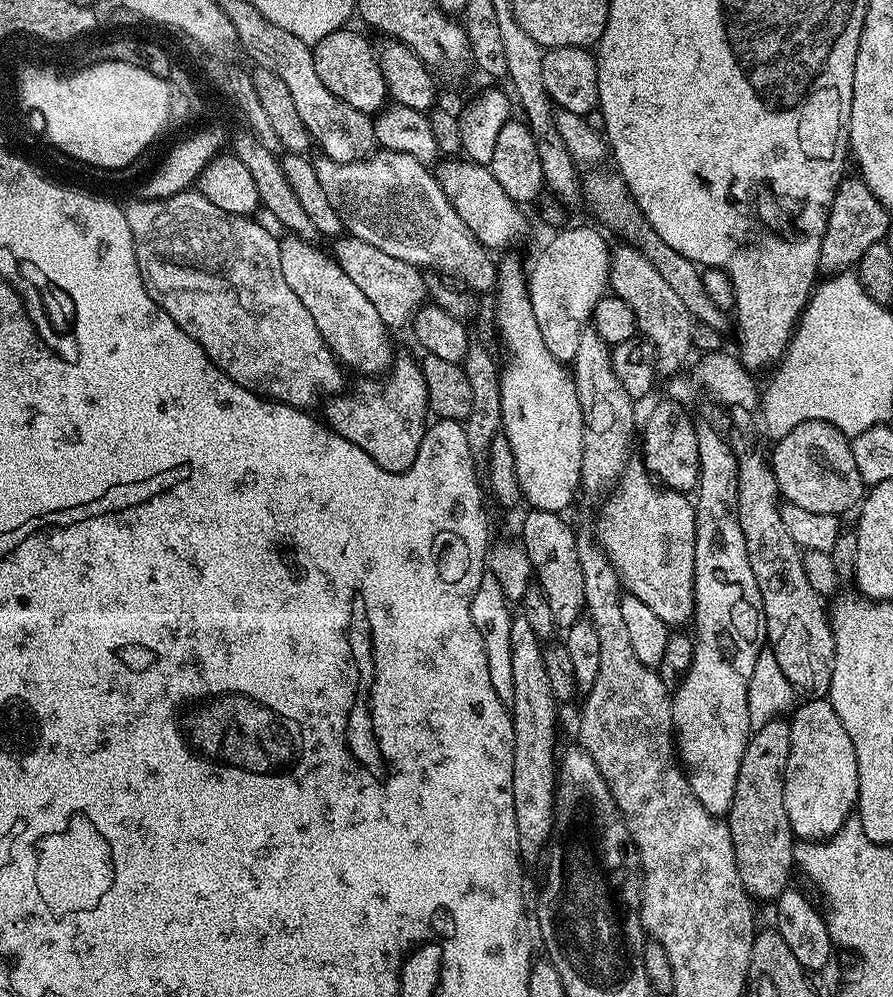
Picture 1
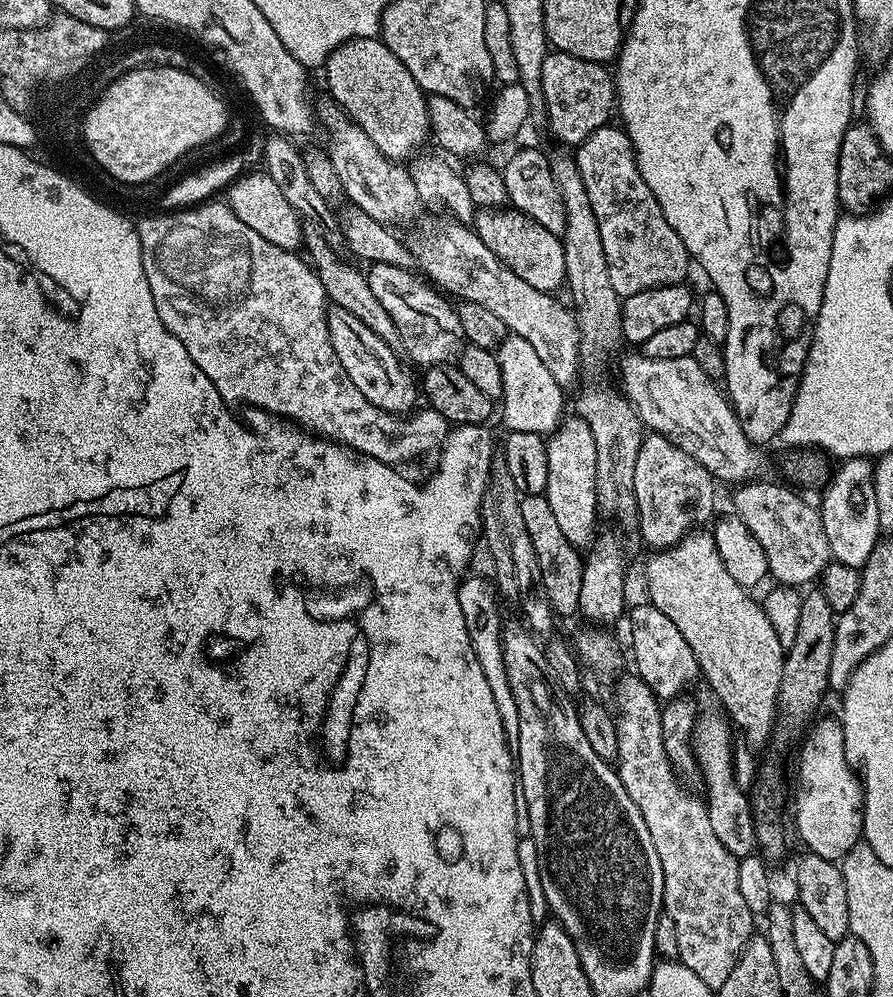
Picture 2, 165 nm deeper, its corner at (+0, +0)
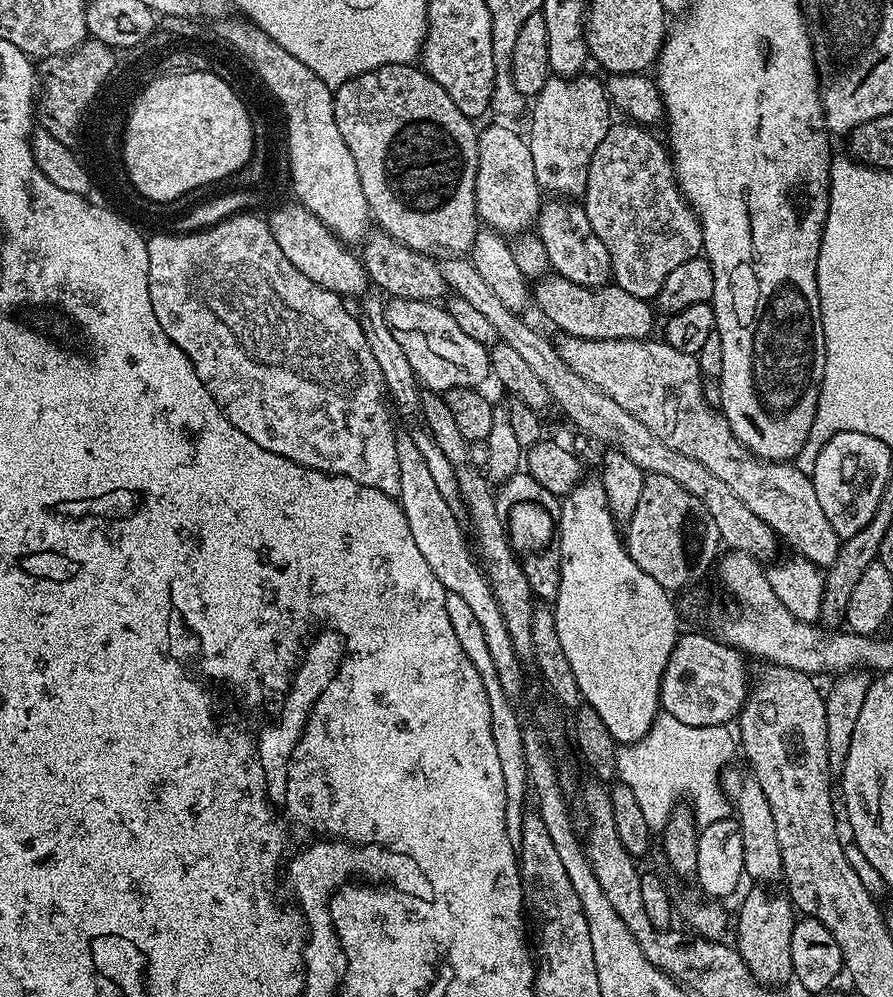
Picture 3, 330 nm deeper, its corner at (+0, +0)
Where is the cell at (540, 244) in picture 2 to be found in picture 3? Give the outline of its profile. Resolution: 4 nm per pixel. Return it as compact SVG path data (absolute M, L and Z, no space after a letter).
M549 274L535 281L530 296L541 314L567 336L583 340L646 340L653 335L653 305L615 286L587 288L570 282L570 278Z

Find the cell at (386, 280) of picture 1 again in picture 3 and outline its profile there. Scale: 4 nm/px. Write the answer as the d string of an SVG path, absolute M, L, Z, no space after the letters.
M395 297L385 303L384 314L390 333L394 334L395 341L402 346L402 351L406 353L406 359L410 361L410 366L414 366L414 374L427 391L443 394L455 388L479 389L480 383L486 378L489 379L489 349L470 338L454 322L444 306L431 300Z

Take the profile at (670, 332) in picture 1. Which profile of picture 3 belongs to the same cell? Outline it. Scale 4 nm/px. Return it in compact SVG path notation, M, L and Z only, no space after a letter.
M613 123L594 150L582 203L594 234L602 238L602 246L610 253L615 287L651 301L676 267L701 255L702 226L676 182L669 149L661 141L660 145L647 127L623 123Z

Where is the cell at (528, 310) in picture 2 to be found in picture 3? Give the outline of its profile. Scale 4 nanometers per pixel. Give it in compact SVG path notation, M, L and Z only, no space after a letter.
M565 335L562 340L558 344L560 357L562 362L566 362L566 366L570 366L570 370L574 370L574 374L582 374L582 378L598 386L602 394L610 394L610 398L614 398L614 402L618 402L622 410L634 414L634 418L638 418L642 426L658 434L658 438L662 438L666 446L674 446L674 450L694 458L697 462L702 462L702 466L706 466L710 474L722 478L722 482L726 482L726 486L730 486L730 490L734 490L734 494L738 494L738 498L742 498L742 502L750 506L750 510L754 510L754 514L758 514L758 518L762 518L766 526L776 531L777 537L783 543L785 540L796 551L793 553L797 557L808 560L821 570L827 570L832 565L840 550L842 537L826 519L826 513L818 503L818 494L814 494L812 477L802 474L802 470L798 470L792 462L777 462L775 459L774 461L759 460L748 449L751 447L733 434L723 412L709 408L703 401L702 377L695 356L682 354L682 350L674 350L674 346L665 344L660 338L583 340L577 336Z

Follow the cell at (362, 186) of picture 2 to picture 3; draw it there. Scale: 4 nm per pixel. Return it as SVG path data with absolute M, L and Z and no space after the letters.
M444 258L439 261L439 266L444 275L445 285L449 289L456 288L452 289L455 295L470 302L471 306L494 325L503 344L518 350L520 357L527 361L535 376L546 386L551 403L564 411L565 418L582 435L589 436L600 444L608 444L604 446L609 449L626 454L626 458L630 458L630 462L634 462L634 466L638 466L646 474L666 474L666 478L674 478L674 482L678 482L682 490L690 490L690 494L694 494L694 498L698 498L698 502L702 502L702 506L710 510L710 518L714 518L714 526L718 526L721 541L729 549L750 554L761 562L767 561L767 556L775 554L776 544L778 545L776 531L766 526L766 522L762 522L762 518L758 518L758 514L754 514L754 510L750 510L750 506L746 506L742 498L738 498L738 494L734 494L734 490L730 490L730 486L722 482L722 478L710 474L710 470L706 470L702 462L674 450L674 446L666 446L666 442L662 442L658 434L642 426L642 422L638 422L634 414L622 410L622 406L618 406L618 402L614 402L610 394L602 394L602 390L586 382L582 374L574 374L574 370L570 370L570 366L562 362L560 349L555 343L551 344L542 333L535 332L526 321L520 320L524 318L517 313L506 310L506 306L499 301L494 290L490 290L489 284L482 279L482 274L478 274L471 259Z

